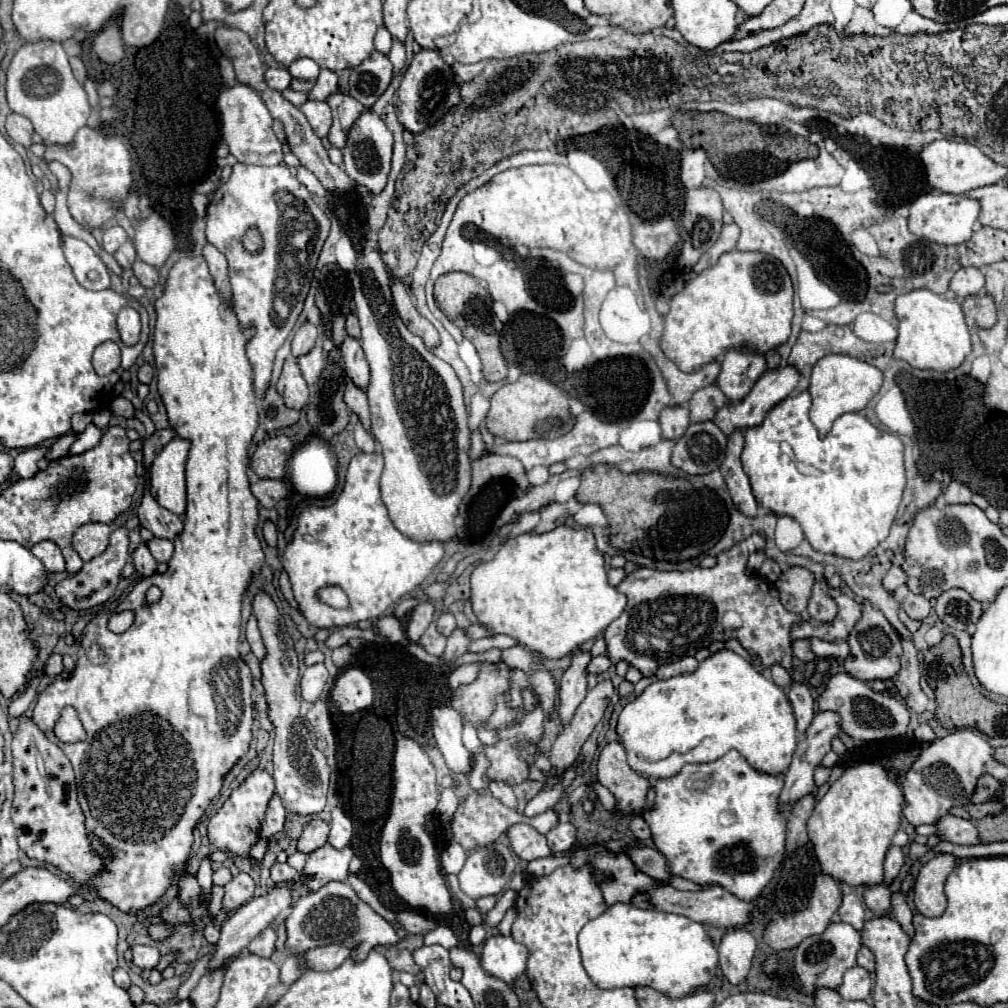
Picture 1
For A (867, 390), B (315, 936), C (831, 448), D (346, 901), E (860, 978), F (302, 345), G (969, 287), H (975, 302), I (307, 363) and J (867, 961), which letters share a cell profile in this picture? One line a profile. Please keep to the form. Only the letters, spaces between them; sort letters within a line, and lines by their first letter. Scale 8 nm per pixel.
A
B D
C
E
F
G
H
I
J

